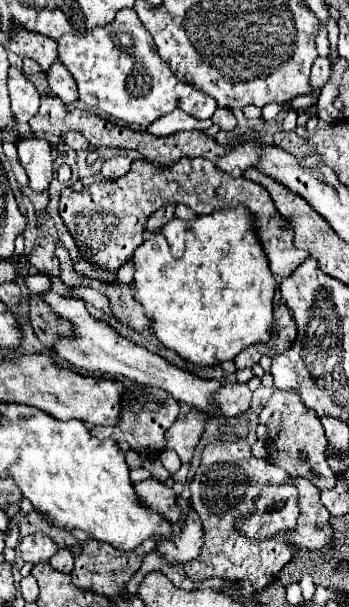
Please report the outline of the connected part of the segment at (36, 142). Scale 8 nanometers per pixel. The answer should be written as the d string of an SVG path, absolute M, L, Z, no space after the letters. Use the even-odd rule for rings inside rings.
M23 138L17 144L19 158L29 176L29 186L37 192L43 192L49 186L53 170L51 144L43 138Z

